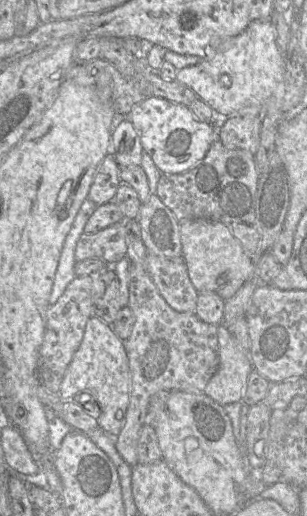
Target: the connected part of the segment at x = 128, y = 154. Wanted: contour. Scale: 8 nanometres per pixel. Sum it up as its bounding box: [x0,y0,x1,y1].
[111,119,144,165]

